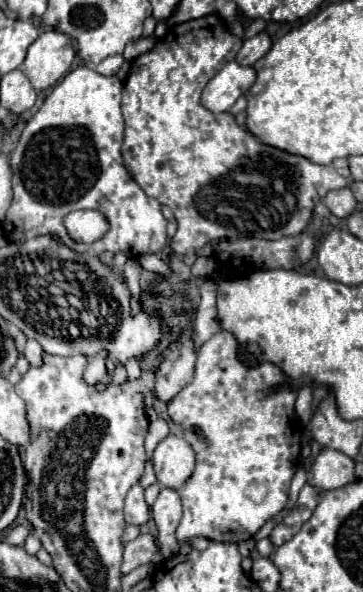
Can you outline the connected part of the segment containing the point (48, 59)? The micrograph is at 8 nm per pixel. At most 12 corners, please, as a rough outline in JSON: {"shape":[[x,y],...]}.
{"shape":[[44,31],[22,71],[38,91],[52,89],[70,69],[68,35]]}

